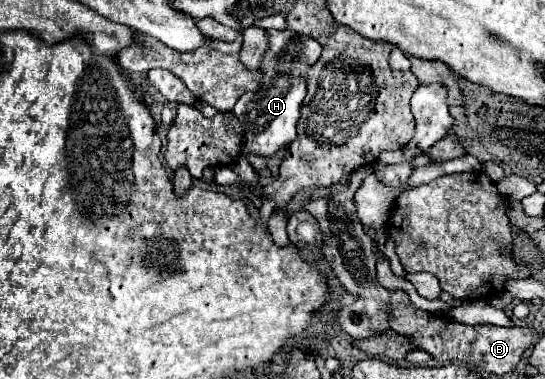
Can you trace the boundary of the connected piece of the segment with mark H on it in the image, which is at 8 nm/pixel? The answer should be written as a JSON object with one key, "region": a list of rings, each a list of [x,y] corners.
{"region":[[[265,30],[269,32],[269,52],[261,60],[259,70],[265,72],[261,88],[255,92],[245,92],[241,100],[233,106],[233,114],[239,118],[241,128],[245,130],[245,150],[257,156],[273,156],[277,150],[283,150],[297,138],[295,126],[299,120],[301,102],[307,94],[307,72],[321,56],[321,44],[307,34],[291,30]]]}

